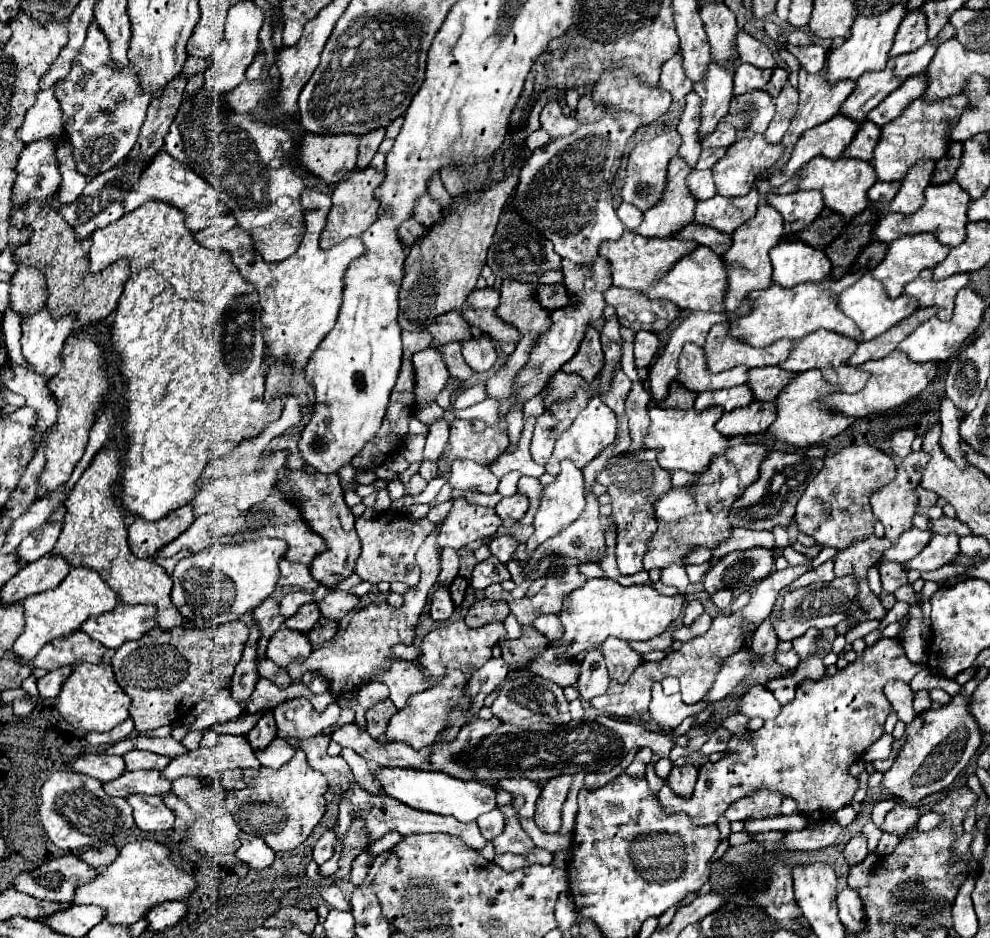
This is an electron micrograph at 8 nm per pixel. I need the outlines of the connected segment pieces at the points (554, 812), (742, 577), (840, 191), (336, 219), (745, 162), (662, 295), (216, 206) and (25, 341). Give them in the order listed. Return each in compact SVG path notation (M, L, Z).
M561 775L549 779L535 805L535 823L545 833L555 833L561 827L561 807L567 799L569 787L573 783L573 775Z
M753 547L747 551L733 551L719 559L705 573L703 585L711 595L719 589L751 589L759 579L765 579L773 571L775 551L765 547Z
M815 157L807 165L803 165L803 169L797 171L797 191L805 191L805 189L821 191L825 207L841 213L847 219L855 217L867 207L867 191L875 181L877 177L873 173L873 167L863 159L841 157L833 161L825 157Z
M365 167L365 169L351 171L347 175L347 179L337 183L337 187L331 195L333 205L327 215L325 229L321 231L321 249L331 249L333 245L341 243L347 237L357 237L365 229L369 229L369 225L373 225L373 221L377 219L377 211L379 211L379 203L377 203L377 197L373 191L381 185L381 181L383 181L383 171Z
M763 133L753 135L753 137L745 137L741 141L735 141L733 145L729 145L725 157L713 165L717 193L725 195L725 197L745 195L749 191L749 187L755 183L757 173L761 169L773 167L781 159L781 153L783 153L783 143L769 143Z
M697 247L693 253L681 257L673 267L655 281L655 285L643 289L641 293L649 299L665 299L675 303L681 311L721 311L723 293L727 289L727 271L719 255L709 251L709 247Z
M159 151L153 157L153 161L147 165L147 169L141 175L141 179L137 181L137 185L131 189L131 193L125 199L125 211L129 213L129 211L137 209L139 205L143 205L149 199L165 201L165 203L171 203L171 205L179 207L181 211L185 211L185 215L187 215L185 225L191 231L199 231L199 229L207 227L209 219L219 217L223 213L223 205L219 201L219 191L213 185L209 185L205 179L195 175L191 169L187 169L183 163L173 159L165 151Z
M49 307L39 309L39 313L29 313L29 317L23 321L21 347L35 373L45 375L47 379L57 373L61 367L61 349L71 335L73 321L73 313L53 317Z

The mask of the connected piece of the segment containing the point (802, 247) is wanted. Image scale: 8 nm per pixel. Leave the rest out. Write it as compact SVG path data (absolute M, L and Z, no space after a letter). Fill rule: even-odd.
M781 241L771 251L773 281L781 287L823 281L831 273L831 263L821 249L813 249L801 241Z

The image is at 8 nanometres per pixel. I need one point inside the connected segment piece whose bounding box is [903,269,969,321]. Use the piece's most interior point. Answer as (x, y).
(939, 294)

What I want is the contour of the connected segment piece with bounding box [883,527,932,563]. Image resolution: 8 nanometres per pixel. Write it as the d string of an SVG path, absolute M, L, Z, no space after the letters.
M912 527L899 537L897 545L891 545L891 547L883 553L883 557L889 559L889 561L897 561L897 563L909 561L909 559L913 559L913 557L929 543L931 536L931 533L928 531Z

